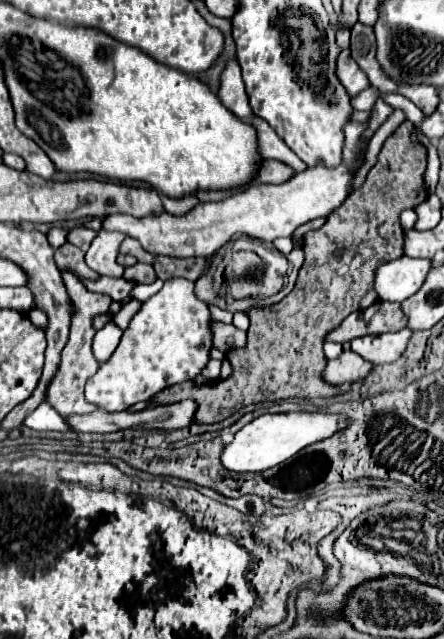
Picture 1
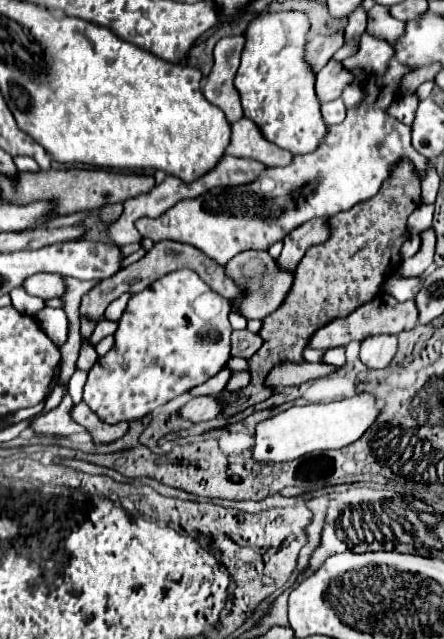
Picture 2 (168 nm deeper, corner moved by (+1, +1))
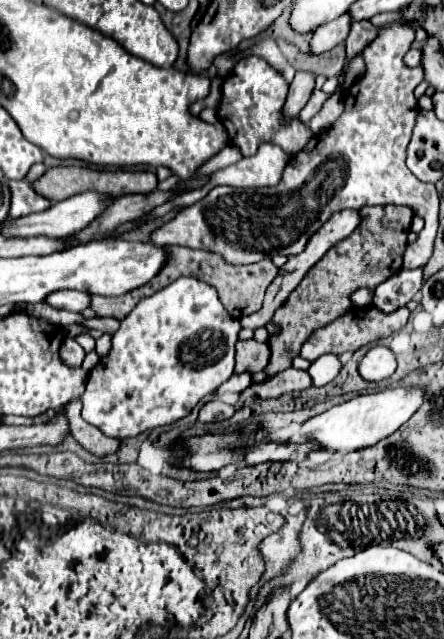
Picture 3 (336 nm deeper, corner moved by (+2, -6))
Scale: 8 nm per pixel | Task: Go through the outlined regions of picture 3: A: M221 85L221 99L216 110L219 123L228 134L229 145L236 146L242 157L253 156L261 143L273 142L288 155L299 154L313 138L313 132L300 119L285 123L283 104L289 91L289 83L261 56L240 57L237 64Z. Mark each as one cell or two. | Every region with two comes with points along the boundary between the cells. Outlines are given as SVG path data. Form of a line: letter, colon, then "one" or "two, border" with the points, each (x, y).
A: one

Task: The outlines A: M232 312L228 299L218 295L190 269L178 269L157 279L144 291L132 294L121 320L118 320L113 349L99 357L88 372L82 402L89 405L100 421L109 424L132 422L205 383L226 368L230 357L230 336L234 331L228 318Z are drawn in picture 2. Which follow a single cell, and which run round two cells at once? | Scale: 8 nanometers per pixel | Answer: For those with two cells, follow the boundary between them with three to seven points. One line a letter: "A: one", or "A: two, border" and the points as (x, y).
A: one

